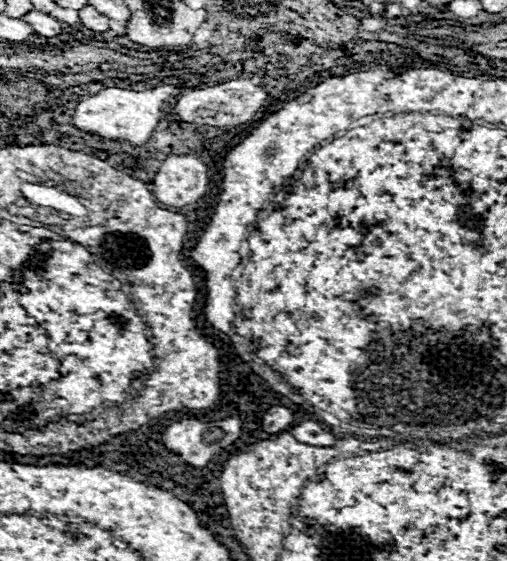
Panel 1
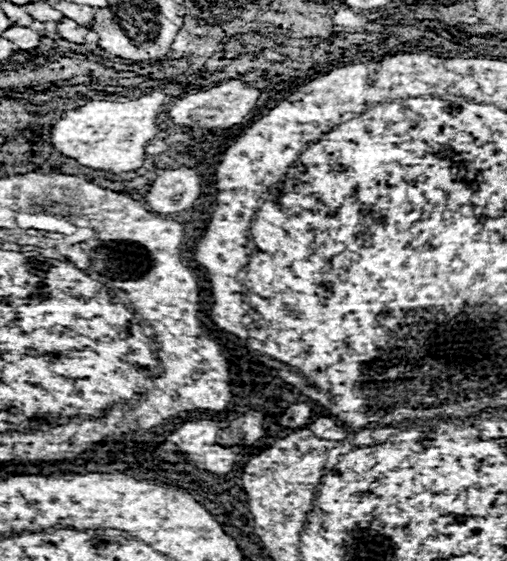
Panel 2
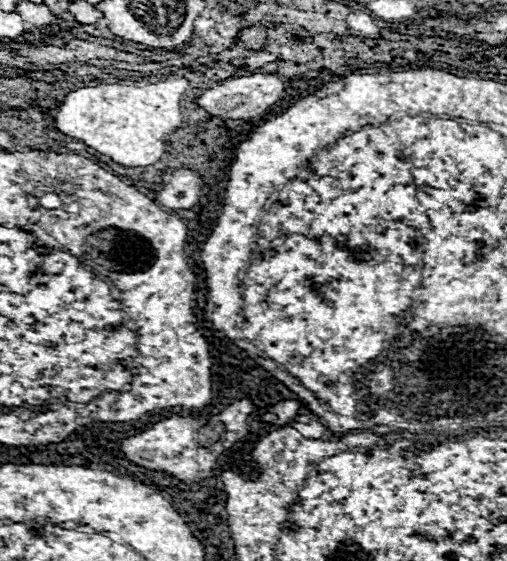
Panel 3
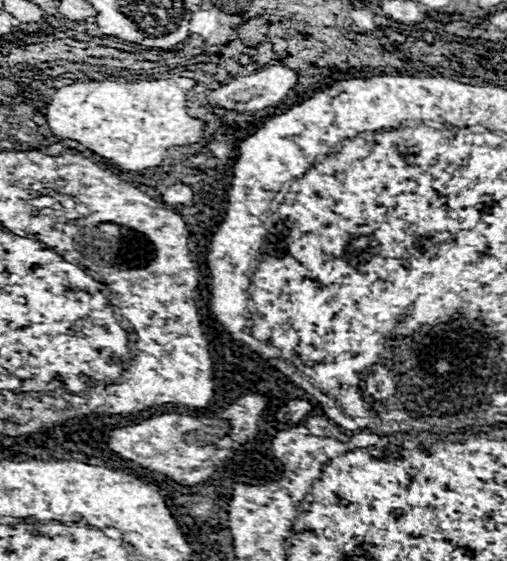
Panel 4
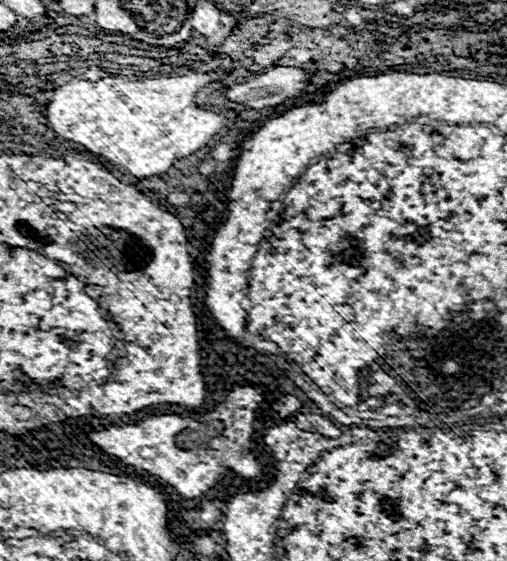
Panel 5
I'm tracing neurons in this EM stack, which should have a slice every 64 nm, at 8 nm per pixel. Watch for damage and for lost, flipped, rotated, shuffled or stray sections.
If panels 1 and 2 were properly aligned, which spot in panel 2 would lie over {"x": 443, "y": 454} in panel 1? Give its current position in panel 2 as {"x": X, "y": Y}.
{"x": 454, "y": 434}

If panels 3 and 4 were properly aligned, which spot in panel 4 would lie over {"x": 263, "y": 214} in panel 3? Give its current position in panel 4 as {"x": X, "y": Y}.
{"x": 267, "y": 214}

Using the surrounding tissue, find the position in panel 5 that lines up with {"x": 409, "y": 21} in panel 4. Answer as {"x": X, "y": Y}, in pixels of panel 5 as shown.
{"x": 402, "y": 17}

